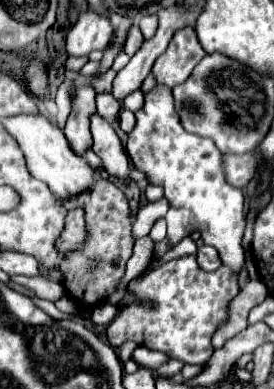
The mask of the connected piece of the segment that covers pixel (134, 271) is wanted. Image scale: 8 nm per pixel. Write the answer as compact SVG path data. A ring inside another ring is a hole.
M140 237L140 239L136 239L136 243L134 243L134 255L132 255L130 261L128 261L126 273L124 273L124 277L122 277L116 293L112 293L112 295L106 299L110 305L116 305L116 303L122 299L122 295L126 293L128 283L130 283L132 279L140 277L140 275L146 271L148 263L152 261L152 249L154 249L154 241L152 241L150 237Z

